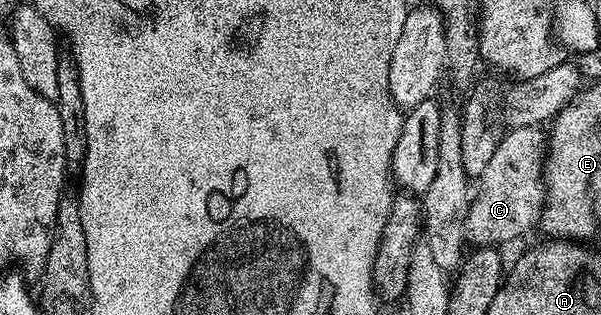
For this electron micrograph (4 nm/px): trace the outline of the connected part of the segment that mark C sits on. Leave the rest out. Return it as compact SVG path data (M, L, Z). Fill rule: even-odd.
M518 127L509 130L508 136L499 140L490 163L478 178L480 188L475 188L465 221L467 242L476 247L501 245L507 239L516 239L535 228L540 221L544 205L542 176L546 160L546 147L536 127Z

